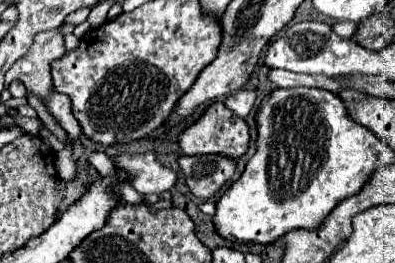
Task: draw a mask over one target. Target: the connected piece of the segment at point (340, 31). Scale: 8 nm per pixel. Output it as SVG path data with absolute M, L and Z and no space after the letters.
M341 21L341 23L335 23L331 29L341 37L353 37L353 33L357 31L357 25L353 21Z

